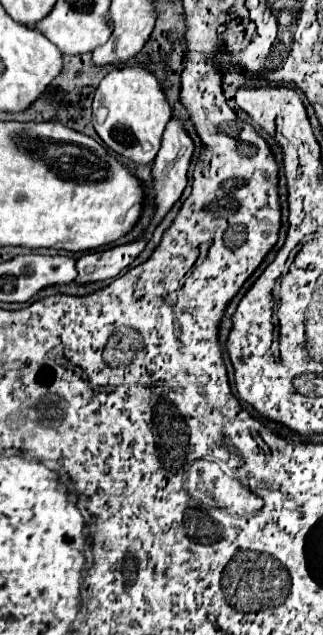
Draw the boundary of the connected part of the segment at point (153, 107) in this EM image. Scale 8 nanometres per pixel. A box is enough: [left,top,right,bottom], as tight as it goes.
[94,65,172,163]

